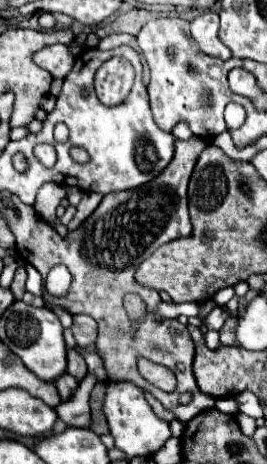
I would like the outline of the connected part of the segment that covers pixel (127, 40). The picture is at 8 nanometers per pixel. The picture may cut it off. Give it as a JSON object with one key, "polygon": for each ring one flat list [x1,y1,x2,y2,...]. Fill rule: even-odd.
{"polygon":[[105,30,105,34,103,34,103,36,99,36,99,38,103,38,103,39,100,40,98,48,103,51,108,51,115,49,123,44,126,44,132,47,136,52,139,52,140,49,138,47,136,40,137,36,131,36,125,33,127,32,107,32,107,30]]}

